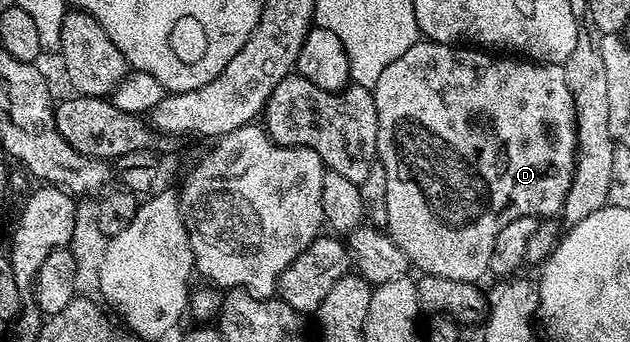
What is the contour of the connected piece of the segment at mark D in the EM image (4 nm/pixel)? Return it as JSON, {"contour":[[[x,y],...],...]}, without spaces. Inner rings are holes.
{"contour":[[[423,39],[423,40],[420,40],[420,41],[419,41],[419,42],[418,42],[418,43],[416,43],[416,44],[415,44],[415,45],[414,45],[414,46],[413,46],[413,47],[409,47],[409,51],[405,51],[405,55],[401,55],[401,59],[393,59],[393,63],[389,63],[389,67],[385,67],[385,71],[381,71],[381,79],[377,79],[377,83],[376,83],[376,84],[375,84],[375,87],[374,87],[374,90],[373,90],[373,92],[374,92],[374,94],[375,94],[375,106],[376,106],[376,107],[377,107],[377,123],[378,123],[378,124],[379,124],[379,152],[378,152],[378,154],[377,154],[377,157],[378,157],[378,160],[379,160],[379,161],[380,161],[380,162],[381,162],[381,164],[383,164],[383,166],[384,166],[384,167],[385,167],[385,175],[386,175],[386,176],[387,176],[387,192],[386,192],[386,194],[385,194],[385,229],[386,229],[386,232],[387,232],[387,233],[388,233],[388,234],[389,234],[389,236],[390,236],[390,238],[391,238],[391,240],[392,240],[392,241],[394,241],[394,242],[395,242],[395,246],[396,246],[396,247],[398,247],[398,249],[399,249],[399,250],[400,250],[400,251],[402,251],[402,252],[403,252],[403,254],[404,254],[404,255],[406,255],[406,257],[407,257],[407,259],[408,259],[408,262],[410,262],[410,264],[411,264],[411,265],[412,265],[412,266],[414,266],[414,268],[415,268],[415,265],[416,265],[416,267],[417,267],[417,268],[419,268],[419,269],[423,269],[423,270],[419,270],[419,271],[422,271],[422,272],[423,272],[423,273],[424,273],[424,274],[427,274],[427,275],[430,275],[430,276],[433,276],[433,277],[448,277],[448,278],[449,278],[449,279],[453,279],[453,280],[454,280],[454,281],[473,281],[473,282],[478,282],[478,281],[479,281],[479,280],[480,280],[480,278],[479,278],[479,276],[481,276],[481,275],[482,275],[482,273],[484,273],[484,274],[486,274],[486,273],[487,273],[487,272],[488,272],[488,267],[487,267],[487,264],[488,264],[488,263],[489,263],[489,259],[490,259],[490,258],[491,258],[491,252],[492,252],[492,251],[493,251],[493,247],[494,247],[494,246],[495,246],[495,240],[496,240],[496,239],[497,239],[497,235],[498,235],[498,234],[499,234],[499,232],[500,232],[500,231],[501,231],[501,227],[505,227],[505,223],[509,223],[509,222],[510,222],[510,221],[512,221],[512,220],[513,220],[513,219],[521,219],[521,218],[522,218],[522,217],[534,217],[534,218],[536,218],[536,219],[544,219],[544,218],[554,218],[554,217],[555,217],[555,216],[556,216],[556,214],[558,214],[558,213],[559,213],[559,212],[560,212],[560,210],[562,210],[562,207],[563,207],[563,201],[564,201],[564,200],[565,200],[565,199],[566,199],[566,195],[567,195],[567,193],[568,193],[568,192],[569,192],[569,191],[570,191],[570,190],[571,190],[571,181],[572,181],[572,180],[573,180],[573,179],[574,179],[574,175],[575,175],[575,167],[576,167],[576,158],[577,158],[577,146],[576,146],[576,94],[577,94],[577,93],[576,93],[576,90],[575,90],[575,89],[573,89],[573,88],[572,88],[572,84],[571,84],[571,82],[570,82],[570,80],[569,80],[569,74],[568,74],[568,72],[567,72],[567,70],[566,70],[566,68],[564,68],[564,66],[563,66],[563,65],[562,65],[562,64],[548,64],[548,63],[536,63],[536,62],[535,62],[535,61],[534,61],[534,60],[531,60],[531,59],[524,59],[524,60],[525,60],[525,61],[510,61],[510,59],[509,59],[509,58],[507,58],[507,57],[490,57],[490,55],[489,55],[489,54],[487,54],[487,53],[478,53],[478,51],[477,51],[477,50],[475,50],[475,49],[478,49],[478,48],[475,48],[475,47],[467,47],[467,48],[471,48],[471,49],[455,49],[455,48],[459,48],[459,47],[452,47],[452,46],[451,46],[451,45],[450,45],[450,44],[447,44],[447,43],[436,43],[436,42],[434,42],[434,41],[432,41],[432,40],[430,40],[430,39]]]}

